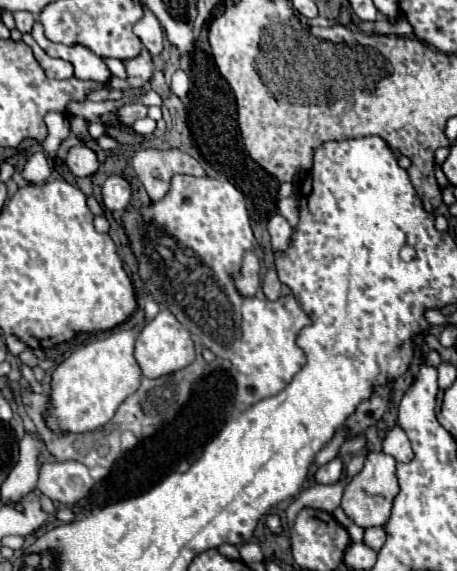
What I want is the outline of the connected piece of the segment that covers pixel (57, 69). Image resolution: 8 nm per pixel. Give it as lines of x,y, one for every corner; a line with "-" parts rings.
24,34
22,40
32,48
34,58
36,58
38,64
44,68
44,72
46,72
48,78
64,80
64,78
72,78
72,76
74,76
74,68
70,66
70,62
60,60
60,58
50,58
50,56
48,56
48,54
34,42
34,38
32,38
30,34

